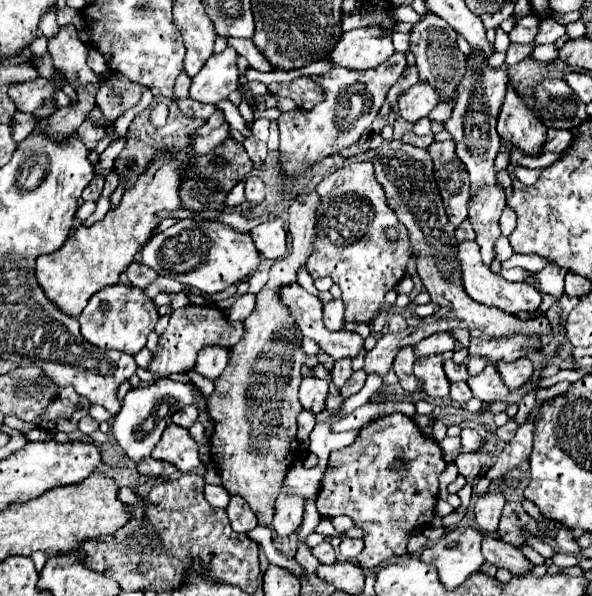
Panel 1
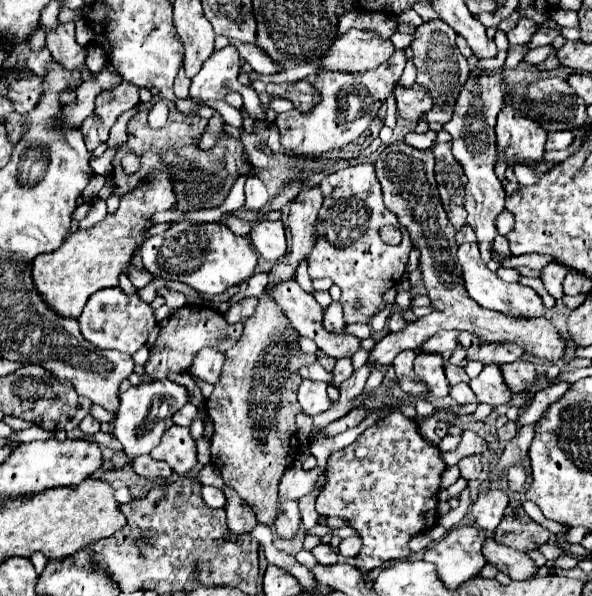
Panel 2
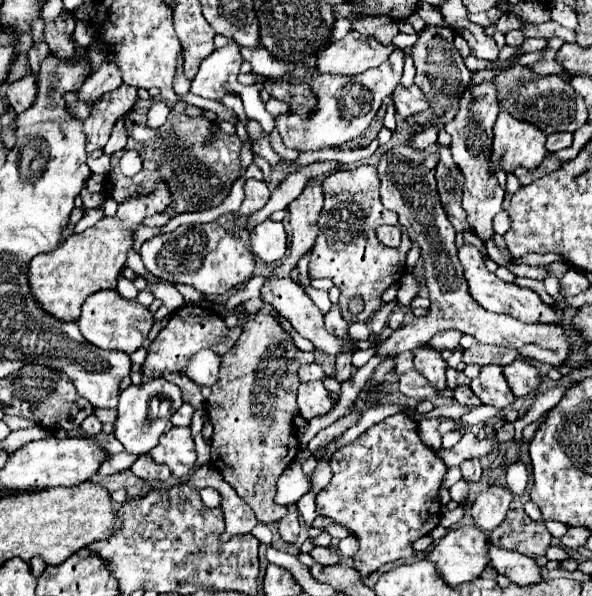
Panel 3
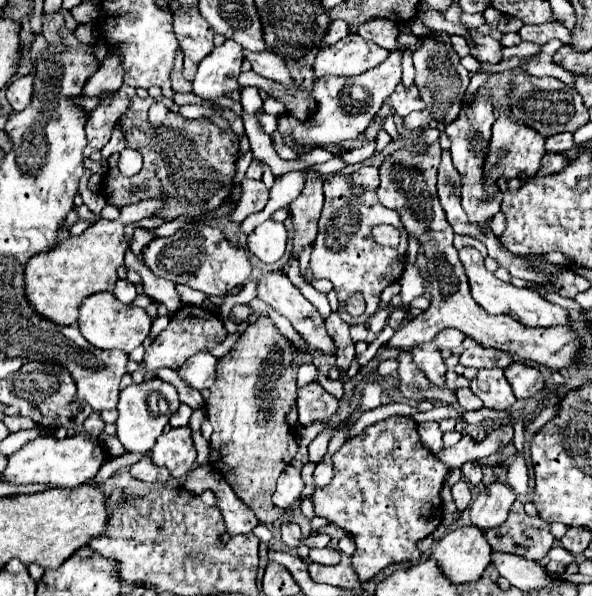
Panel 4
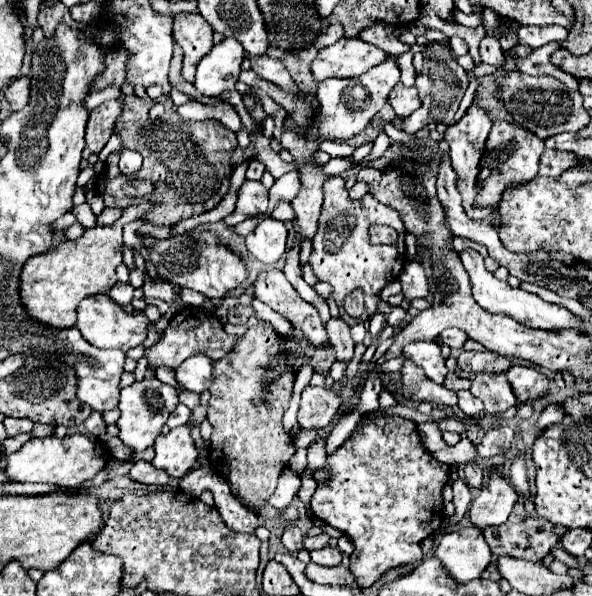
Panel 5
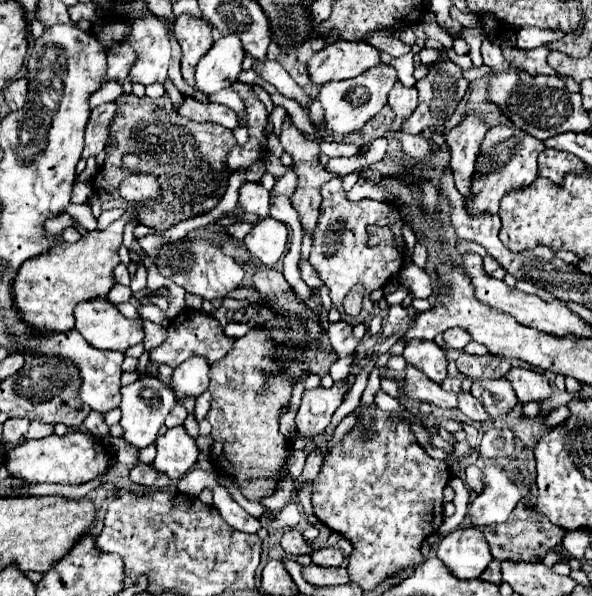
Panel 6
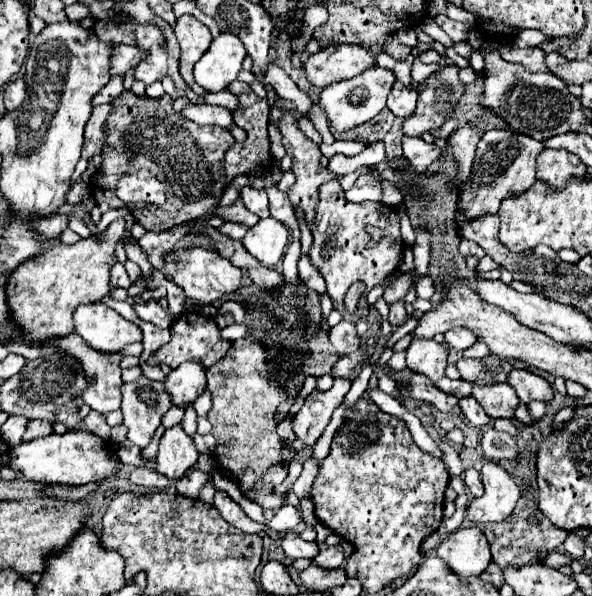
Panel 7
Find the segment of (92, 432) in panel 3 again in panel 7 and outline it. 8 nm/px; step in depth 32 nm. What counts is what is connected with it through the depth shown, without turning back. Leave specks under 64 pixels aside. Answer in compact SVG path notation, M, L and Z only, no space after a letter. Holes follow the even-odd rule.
M90 410L90 414L84 420L84 428L90 430L90 432L94 432L94 434L98 434L98 436L102 436L102 438L106 438L106 440L110 438L110 426L106 424L104 414L100 414L100 412Z

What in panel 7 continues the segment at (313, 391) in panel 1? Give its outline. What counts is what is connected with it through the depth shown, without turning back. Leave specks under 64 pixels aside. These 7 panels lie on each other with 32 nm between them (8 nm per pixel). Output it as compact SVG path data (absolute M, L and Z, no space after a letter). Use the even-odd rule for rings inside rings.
M342 376L334 380L334 386L328 392L314 390L312 394L308 394L302 410L292 420L296 440L300 440L308 448L314 446L316 440L322 436L324 428L328 426L332 412L342 404L350 386L350 376Z

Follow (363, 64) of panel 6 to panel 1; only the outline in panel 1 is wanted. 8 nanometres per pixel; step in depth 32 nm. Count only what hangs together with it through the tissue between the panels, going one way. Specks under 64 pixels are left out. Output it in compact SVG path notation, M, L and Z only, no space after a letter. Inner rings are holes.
M360 28L344 32L336 48L328 54L328 60L336 68L368 70L386 62L392 54L390 34L382 34L380 28Z

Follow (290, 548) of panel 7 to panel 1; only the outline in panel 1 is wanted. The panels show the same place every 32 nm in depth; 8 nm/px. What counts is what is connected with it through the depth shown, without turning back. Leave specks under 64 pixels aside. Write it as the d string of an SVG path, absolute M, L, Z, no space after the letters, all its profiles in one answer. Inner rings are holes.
M280 492L278 500L276 500L276 514L274 514L272 528L276 530L278 536L290 536L300 528L302 514L304 514L302 498Z

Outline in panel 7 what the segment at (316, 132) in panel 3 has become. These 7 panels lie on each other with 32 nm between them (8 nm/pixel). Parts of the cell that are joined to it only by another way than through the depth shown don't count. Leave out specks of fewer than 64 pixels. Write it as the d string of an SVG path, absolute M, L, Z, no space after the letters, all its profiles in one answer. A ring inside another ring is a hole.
M373 66L368 68L368 72L362 72L360 76L354 76L352 80L336 82L325 87L322 90L320 102L324 106L328 122L336 130L346 132L346 130L352 130L352 128L360 126L360 124L372 120L386 106L386 96L388 96L388 92L390 92L395 81L394 71ZM342 104L352 106L352 108L342 108Z

